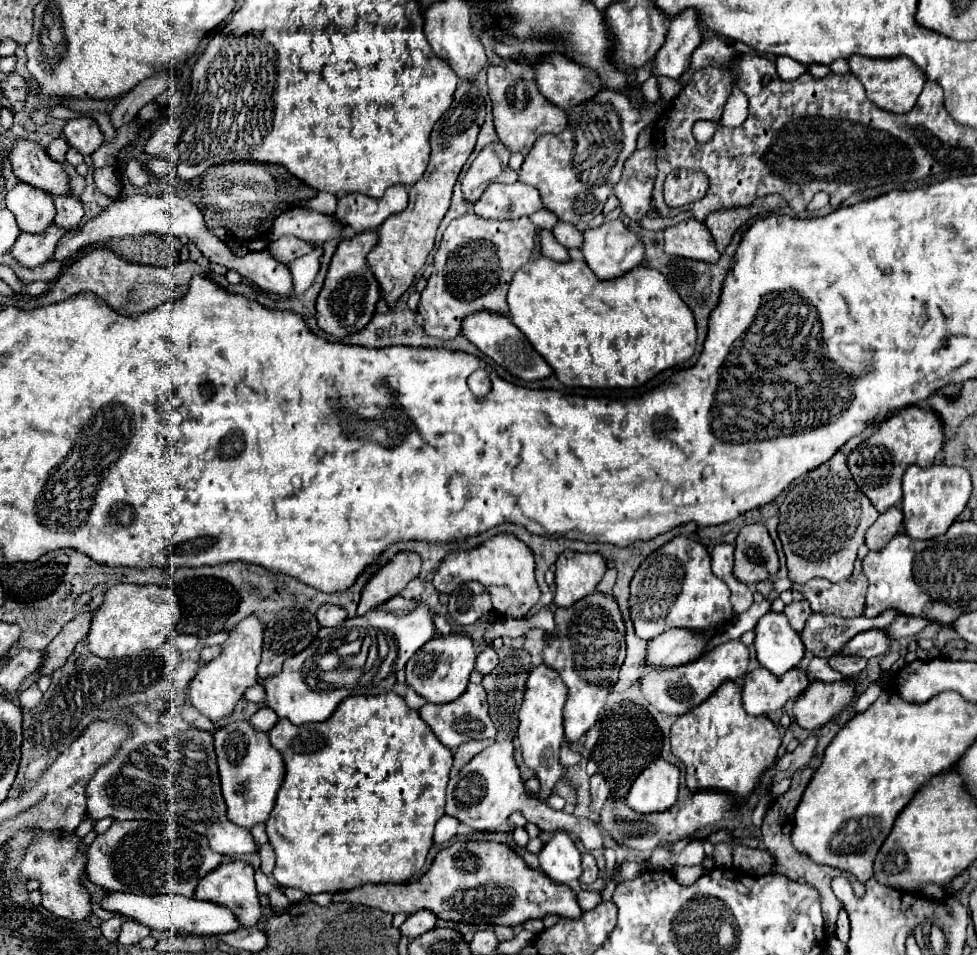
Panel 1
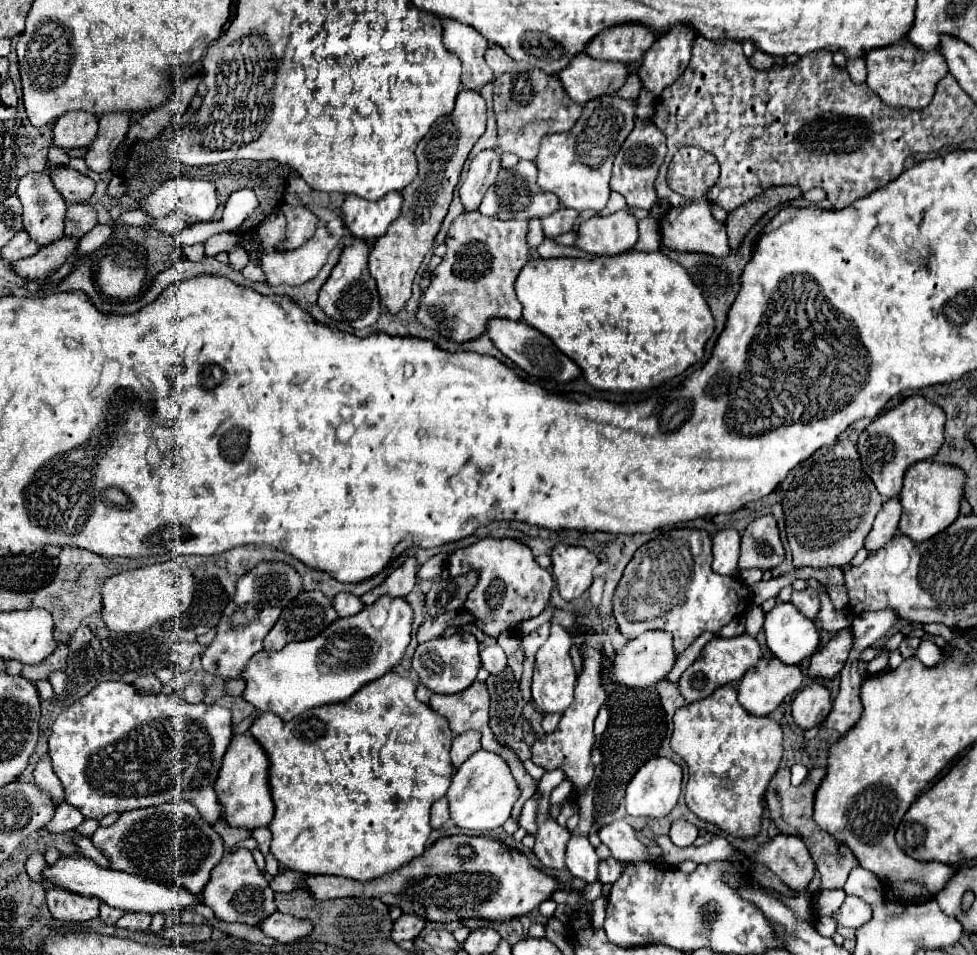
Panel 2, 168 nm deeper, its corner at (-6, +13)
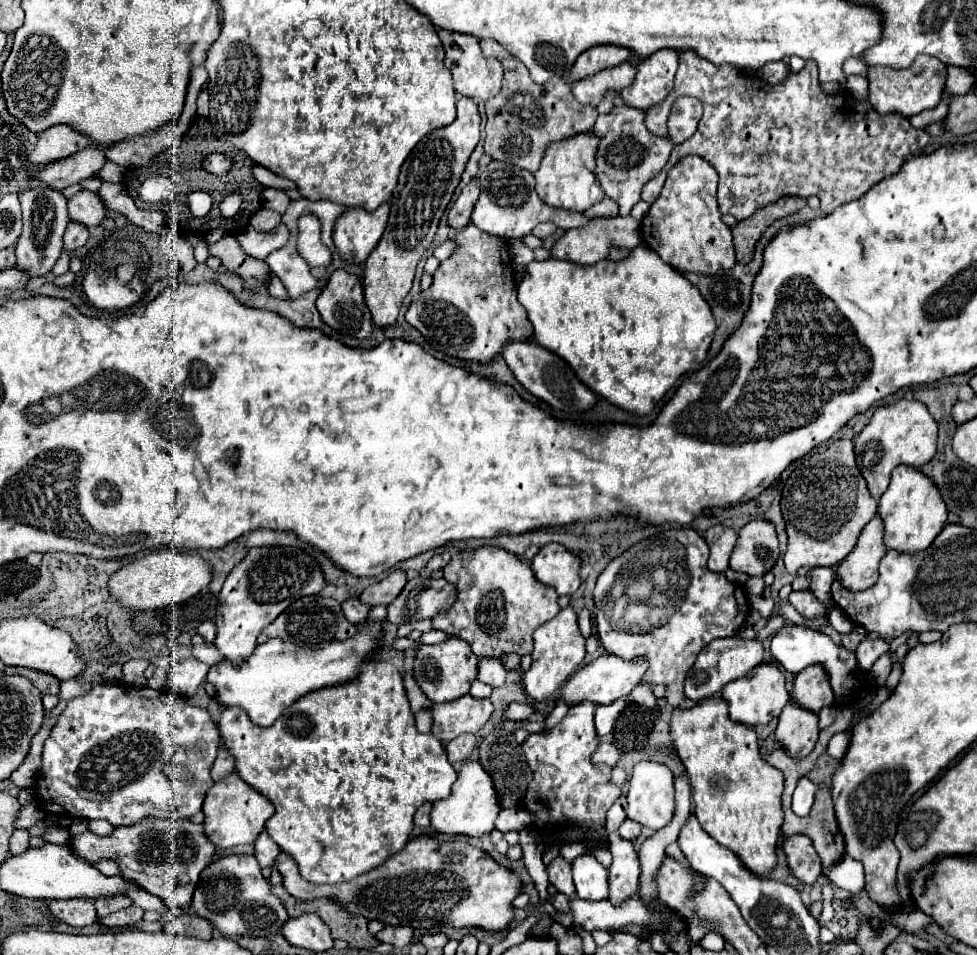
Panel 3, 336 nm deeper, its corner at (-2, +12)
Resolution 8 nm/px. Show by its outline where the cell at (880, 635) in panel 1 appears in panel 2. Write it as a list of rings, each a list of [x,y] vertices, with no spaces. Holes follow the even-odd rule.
[[[850,629],[838,631],[838,635],[834,635],[832,641],[828,641],[822,647],[822,651],[818,651],[818,653],[814,653],[810,657],[808,677],[816,679],[816,681],[834,679],[842,671],[850,649],[852,649],[852,633],[850,633]]]

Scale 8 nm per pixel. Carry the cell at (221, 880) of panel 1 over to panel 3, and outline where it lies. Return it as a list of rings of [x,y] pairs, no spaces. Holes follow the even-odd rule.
[[[224,856],[214,860],[200,876],[192,898],[192,912],[206,918],[224,936],[272,936],[288,918],[282,902],[270,892],[254,856]]]

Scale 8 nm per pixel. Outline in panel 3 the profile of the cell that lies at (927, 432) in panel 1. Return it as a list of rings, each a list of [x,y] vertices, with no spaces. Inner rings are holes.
[[[898,400],[896,404],[876,408],[868,426],[854,438],[856,464],[864,480],[868,482],[870,494],[878,500],[886,492],[892,470],[898,464],[918,468],[930,462],[936,454],[936,436],[938,424],[934,424],[934,418],[930,416],[928,408],[918,400]]]

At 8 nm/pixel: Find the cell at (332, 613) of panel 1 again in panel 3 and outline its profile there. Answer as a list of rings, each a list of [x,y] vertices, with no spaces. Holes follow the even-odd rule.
[[[348,598],[342,602],[342,612],[344,612],[346,620],[352,624],[360,624],[360,620],[366,618],[368,610],[370,610],[370,606],[362,604],[358,598]]]

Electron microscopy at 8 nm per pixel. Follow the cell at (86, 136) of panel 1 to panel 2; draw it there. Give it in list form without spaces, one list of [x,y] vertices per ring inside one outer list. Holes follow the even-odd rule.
[[[70,111],[62,115],[54,125],[52,145],[60,149],[88,147],[98,131],[98,119],[84,111]]]

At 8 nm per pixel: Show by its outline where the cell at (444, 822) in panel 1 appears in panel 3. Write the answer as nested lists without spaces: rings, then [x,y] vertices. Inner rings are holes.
[[[422,804],[414,816],[414,824],[420,828],[428,828],[430,826],[430,810],[432,810],[432,804]]]

